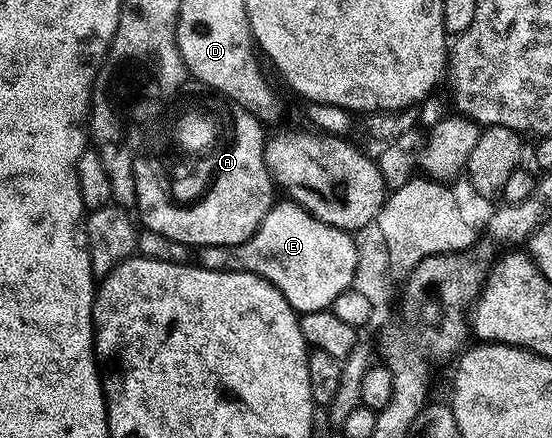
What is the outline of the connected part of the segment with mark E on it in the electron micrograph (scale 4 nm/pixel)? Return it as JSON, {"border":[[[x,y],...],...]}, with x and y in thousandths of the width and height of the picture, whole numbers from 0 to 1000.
{"border":[[[525,454],[500,457],[469,523],[444,555],[426,562],[415,619],[462,623],[516,674],[520,689],[547,719],[598,705],[618,664],[645,648],[650,568],[634,530],[582,509]]]}

